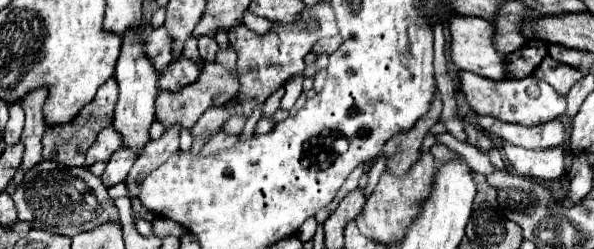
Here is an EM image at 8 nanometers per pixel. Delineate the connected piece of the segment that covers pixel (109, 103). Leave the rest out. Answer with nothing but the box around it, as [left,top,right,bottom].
[42,77,118,167]

